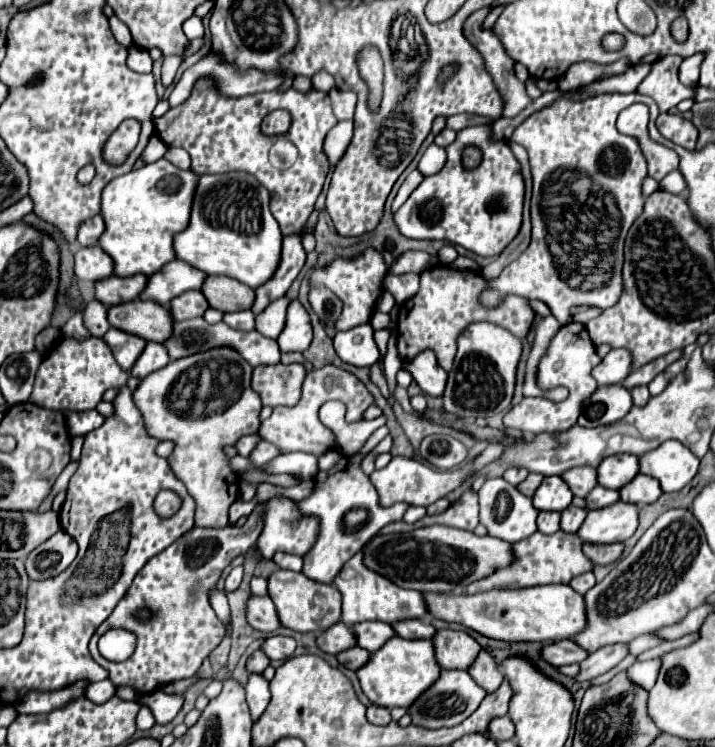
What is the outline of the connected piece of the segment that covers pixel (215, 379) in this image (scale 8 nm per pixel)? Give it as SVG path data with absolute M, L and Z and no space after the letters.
M218 346L214 350L204 350L202 354L172 360L168 366L140 382L134 390L134 404L140 408L150 436L172 440L176 444L168 462L174 474L186 484L188 494L196 500L196 526L228 526L228 508L238 500L238 474L228 468L228 458L222 448L246 434L256 434L262 408L258 394L254 394L250 386L250 378L246 378L246 360L236 350L230 350L230 346Z

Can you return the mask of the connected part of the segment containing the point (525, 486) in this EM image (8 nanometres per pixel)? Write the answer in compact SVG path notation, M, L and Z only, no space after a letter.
M528 474L528 478L518 486L518 490L526 496L532 496L534 490L538 490L538 486L542 484L542 480L544 480L544 474Z

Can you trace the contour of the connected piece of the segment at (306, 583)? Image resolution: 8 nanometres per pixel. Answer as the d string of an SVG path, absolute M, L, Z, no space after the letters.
M278 570L268 578L268 594L278 608L278 618L282 626L296 632L324 632L340 620L342 594L334 590L332 584L322 584L306 578L302 572Z

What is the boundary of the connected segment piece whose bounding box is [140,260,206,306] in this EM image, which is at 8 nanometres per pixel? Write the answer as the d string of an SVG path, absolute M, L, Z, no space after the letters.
M172 260L148 278L148 286L144 288L140 298L168 306L178 294L194 288L200 290L204 280L206 274L202 274L202 270L194 270L194 266L186 266L186 262L182 260Z

